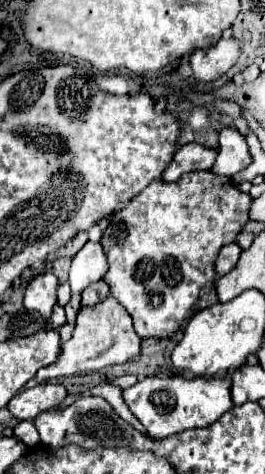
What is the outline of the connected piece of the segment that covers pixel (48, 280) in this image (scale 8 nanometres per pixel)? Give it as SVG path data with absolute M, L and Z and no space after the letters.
M51 272L35 276L25 290L25 302L23 304L27 306L27 310L41 312L43 318L47 320L51 316L55 302L57 302L57 294L55 294L57 286L59 286L59 280Z

